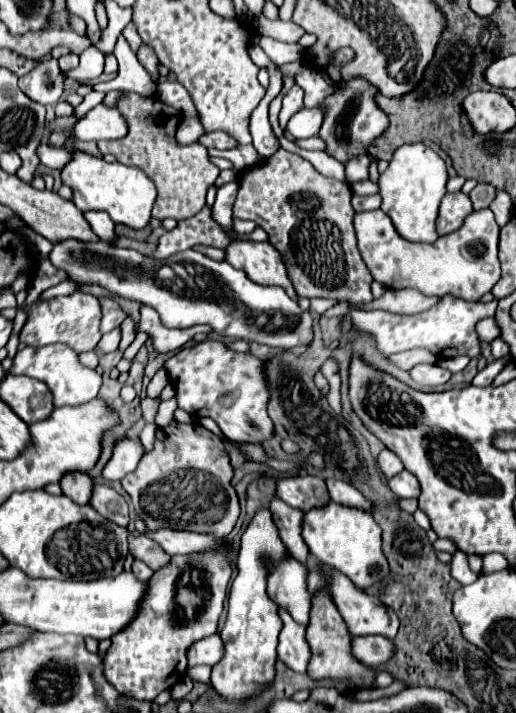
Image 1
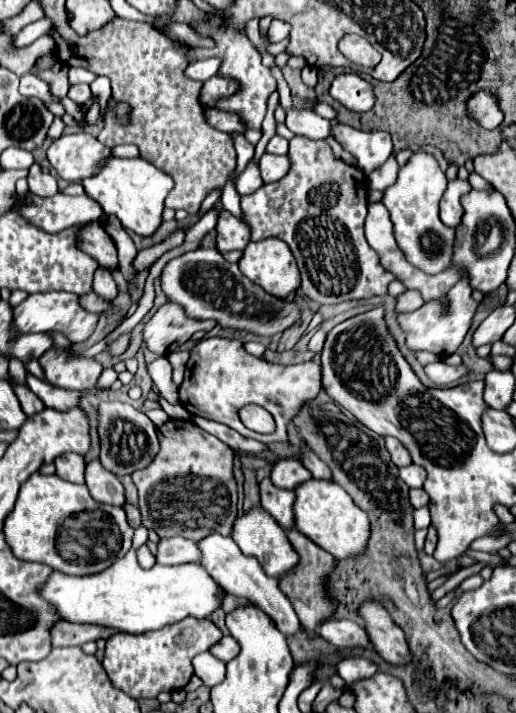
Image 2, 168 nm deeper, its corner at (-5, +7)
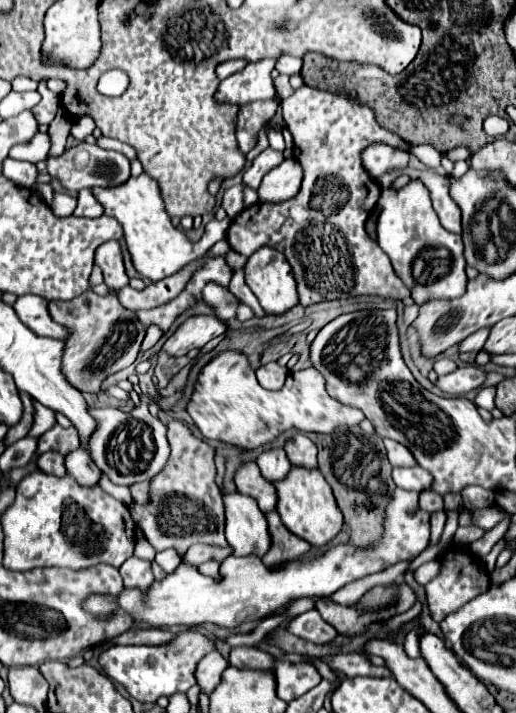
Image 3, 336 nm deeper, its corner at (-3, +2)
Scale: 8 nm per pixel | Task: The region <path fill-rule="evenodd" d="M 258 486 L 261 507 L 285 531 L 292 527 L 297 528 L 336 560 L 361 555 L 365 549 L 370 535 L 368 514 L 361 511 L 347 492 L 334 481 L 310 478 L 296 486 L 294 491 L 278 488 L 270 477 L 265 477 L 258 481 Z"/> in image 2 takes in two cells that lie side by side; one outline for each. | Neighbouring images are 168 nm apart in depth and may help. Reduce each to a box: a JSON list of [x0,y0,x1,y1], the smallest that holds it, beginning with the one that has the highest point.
[[258,477,296,531],[294,478,370,560]]

